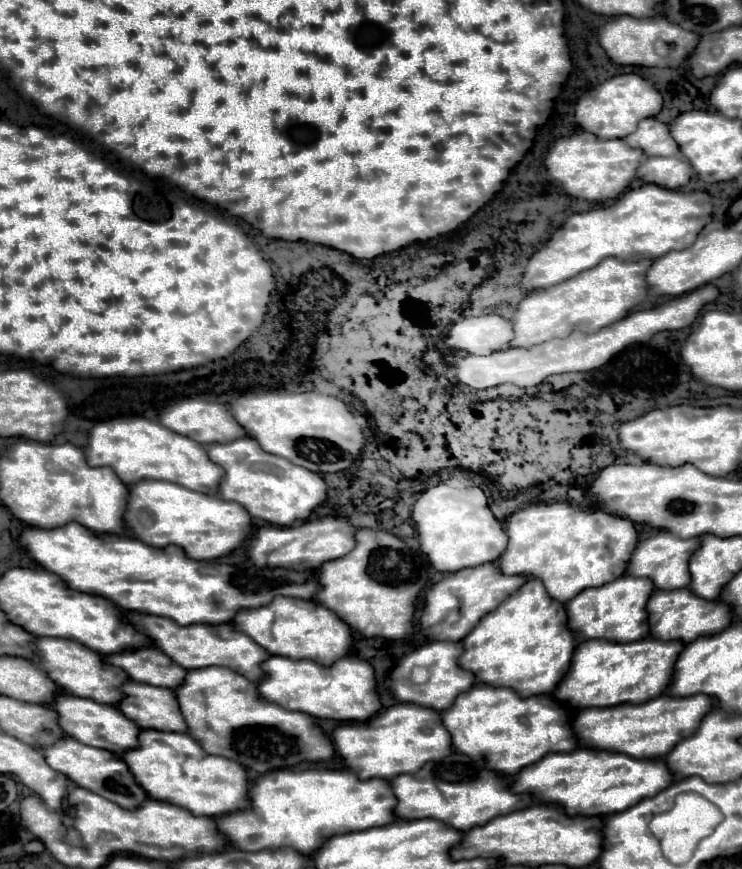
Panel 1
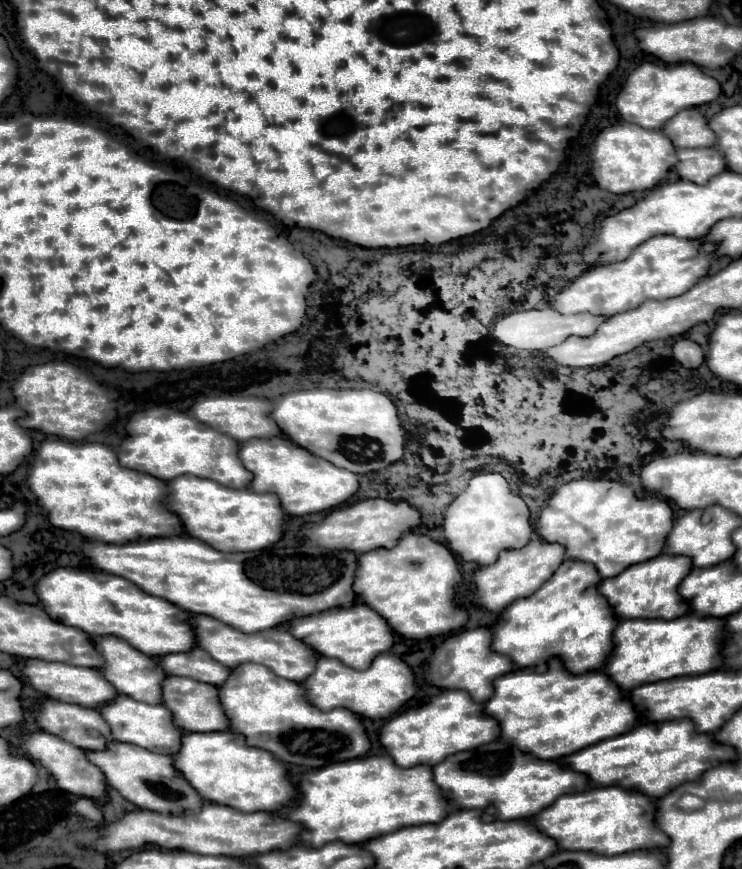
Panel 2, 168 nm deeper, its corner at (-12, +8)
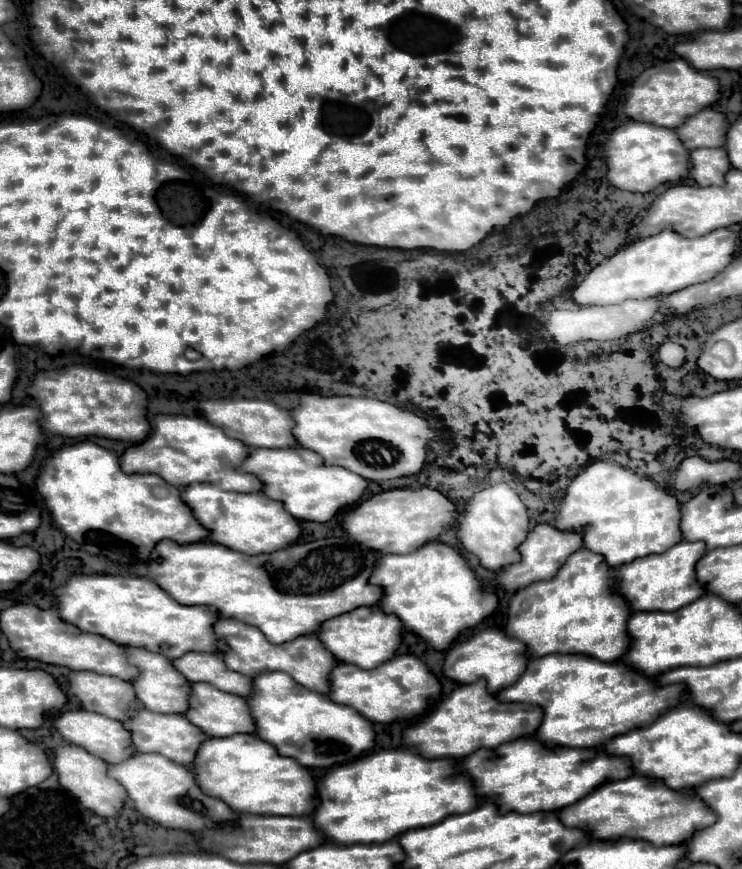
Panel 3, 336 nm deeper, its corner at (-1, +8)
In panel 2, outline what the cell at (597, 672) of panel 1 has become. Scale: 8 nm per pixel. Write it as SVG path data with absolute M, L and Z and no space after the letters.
M692 614L676 620L622 620L614 630L614 648L608 654L602 672L608 674L624 692L660 680L706 674L722 666L718 654L722 636L724 620L700 618Z

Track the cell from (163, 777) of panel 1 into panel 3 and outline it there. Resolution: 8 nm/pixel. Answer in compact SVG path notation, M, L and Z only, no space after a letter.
M233 734L227 738L209 738L201 744L193 766L197 782L209 796L217 796L239 814L277 814L309 816L315 812L317 786L311 772L289 756L281 756L273 744L255 734Z

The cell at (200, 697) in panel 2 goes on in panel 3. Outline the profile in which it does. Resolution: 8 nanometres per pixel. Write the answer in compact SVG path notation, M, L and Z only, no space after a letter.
M205 682L193 684L191 706L189 706L185 718L191 724L195 724L197 728L201 728L211 738L215 738L215 736L233 736L233 734L253 734L255 732L255 720L251 716L247 700L241 698L241 696L235 696L235 694L221 692L221 690L213 688L211 684L205 684Z

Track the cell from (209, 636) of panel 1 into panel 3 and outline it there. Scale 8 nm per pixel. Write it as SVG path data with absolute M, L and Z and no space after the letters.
M233 618L217 620L215 632L219 638L227 640L227 644L229 644L229 652L223 652L223 658L231 670L241 672L249 678L255 678L263 672L279 670L279 672L291 674L295 682L299 682L301 686L305 686L313 692L327 694L331 690L331 670L335 668L337 658L321 644L321 640L317 636L299 636L289 644L271 644L259 628L243 624Z

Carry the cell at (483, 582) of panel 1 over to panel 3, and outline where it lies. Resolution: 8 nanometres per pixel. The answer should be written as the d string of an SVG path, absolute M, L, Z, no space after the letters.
M537 524L527 540L519 546L519 552L523 556L521 562L517 564L511 564L507 566L501 574L499 574L499 584L509 590L509 592L515 592L519 588L525 588L533 582L539 582L539 580L551 580L557 570L563 566L563 562L573 554L577 552L579 548L583 546L583 536L581 532L573 532L573 530L559 530L555 528L553 524Z

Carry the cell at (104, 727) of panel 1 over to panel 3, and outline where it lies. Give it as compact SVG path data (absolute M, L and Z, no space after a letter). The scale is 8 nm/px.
M139 710L133 718L123 722L125 728L129 728L131 736L133 736L133 744L139 752L157 752L177 764L185 764L191 766L195 762L195 754L199 750L199 746L207 740L207 736L193 724L189 724L189 720L185 720L185 716L181 714L157 714L157 712L149 712L149 710Z

